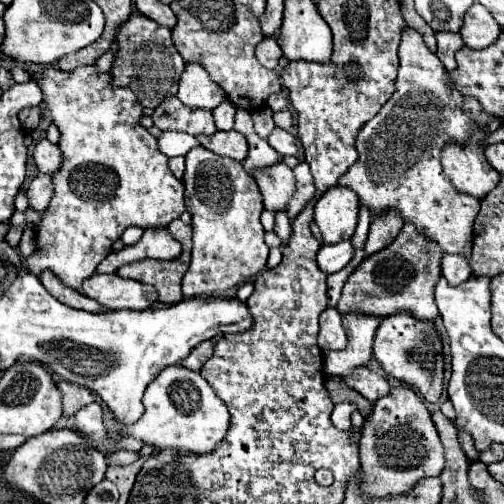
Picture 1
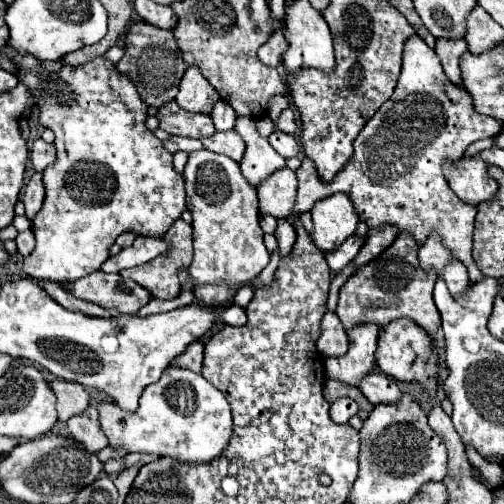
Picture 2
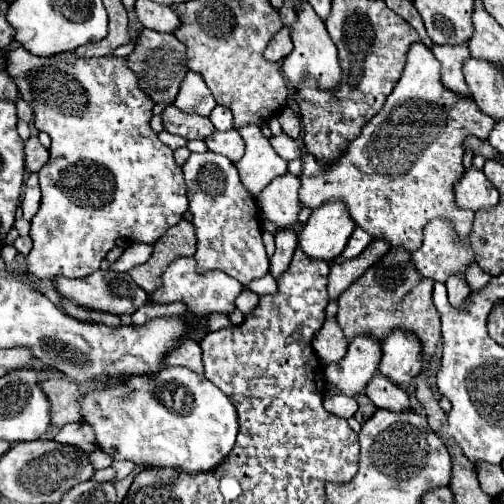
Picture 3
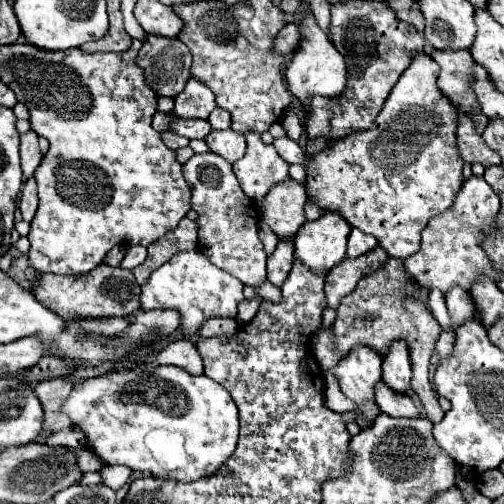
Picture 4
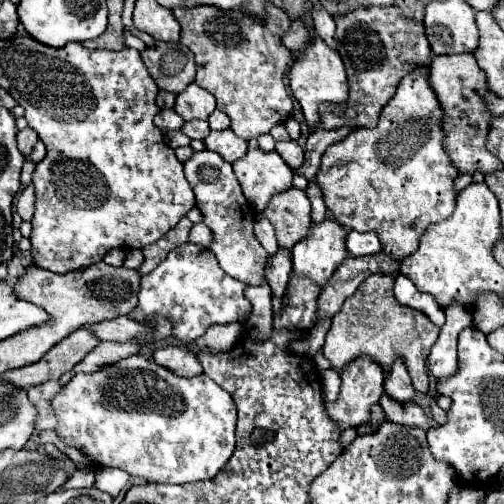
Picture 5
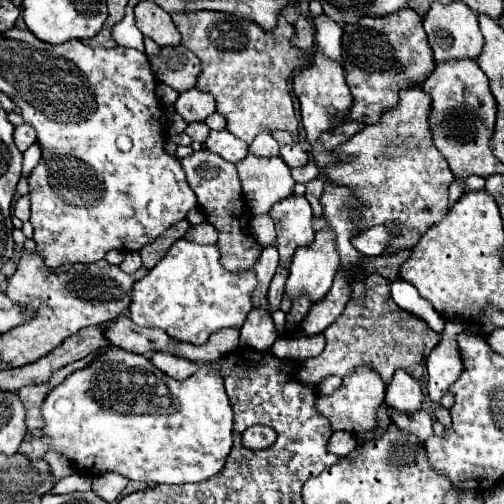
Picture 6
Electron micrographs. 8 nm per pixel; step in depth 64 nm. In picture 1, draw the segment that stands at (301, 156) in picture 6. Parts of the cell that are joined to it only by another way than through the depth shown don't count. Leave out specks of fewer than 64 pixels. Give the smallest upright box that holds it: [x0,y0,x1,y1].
[268,128,298,156]

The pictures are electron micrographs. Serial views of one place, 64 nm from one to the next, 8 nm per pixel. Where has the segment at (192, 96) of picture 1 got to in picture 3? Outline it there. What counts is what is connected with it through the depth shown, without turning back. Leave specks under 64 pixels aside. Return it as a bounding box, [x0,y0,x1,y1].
[174,72,216,116]

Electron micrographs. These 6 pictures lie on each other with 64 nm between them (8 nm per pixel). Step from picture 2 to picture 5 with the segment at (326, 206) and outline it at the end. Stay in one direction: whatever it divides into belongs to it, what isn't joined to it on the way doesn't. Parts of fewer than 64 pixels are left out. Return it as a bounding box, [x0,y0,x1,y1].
[292,220,346,288]

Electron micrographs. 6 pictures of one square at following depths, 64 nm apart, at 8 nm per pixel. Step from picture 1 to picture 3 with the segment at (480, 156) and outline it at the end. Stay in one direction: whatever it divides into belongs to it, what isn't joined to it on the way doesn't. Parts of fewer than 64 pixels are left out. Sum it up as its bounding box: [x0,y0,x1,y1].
[456,166,498,210]

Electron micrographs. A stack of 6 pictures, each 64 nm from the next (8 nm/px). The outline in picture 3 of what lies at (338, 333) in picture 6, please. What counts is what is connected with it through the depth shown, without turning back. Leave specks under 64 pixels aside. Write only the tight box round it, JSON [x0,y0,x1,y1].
[336,252,446,432]

